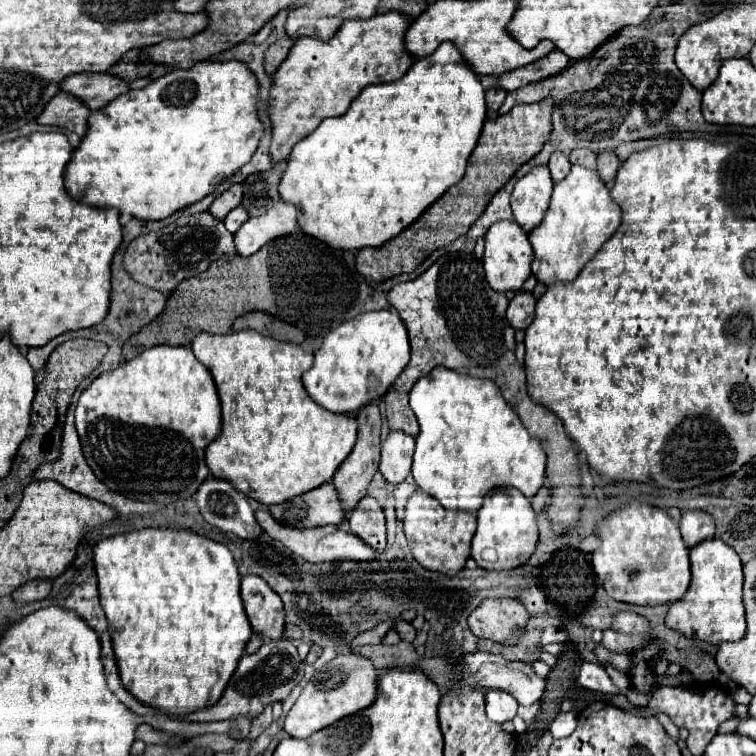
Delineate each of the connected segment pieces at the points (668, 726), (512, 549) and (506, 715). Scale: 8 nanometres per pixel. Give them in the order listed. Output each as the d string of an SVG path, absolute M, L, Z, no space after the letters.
M656 714L655 718L660 721L666 732L675 740L679 739L679 728L672 722L666 714Z
M501 488L487 496L477 512L477 532L473 536L471 556L483 570L519 568L535 552L537 534L537 520L529 500L515 488Z
M487 692L487 716L489 720L497 722L497 724L503 724L503 722L509 722L515 718L517 714L517 700L513 696L509 696L507 692Z

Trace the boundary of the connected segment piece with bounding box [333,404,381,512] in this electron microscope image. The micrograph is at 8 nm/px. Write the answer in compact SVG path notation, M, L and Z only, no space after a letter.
M367 404L357 412L357 422L359 422L359 438L357 444L353 448L353 452L347 456L347 460L337 468L335 476L333 476L333 486L339 494L341 500L341 508L345 512L353 510L357 506L357 502L365 496L367 486L373 478L373 474L377 472L379 466L379 432L381 432L381 414L379 414L379 406L377 404Z

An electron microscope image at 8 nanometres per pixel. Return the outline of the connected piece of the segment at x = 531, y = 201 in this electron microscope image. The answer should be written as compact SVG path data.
M537 166L527 176L523 176L511 194L511 208L515 214L515 222L523 232L531 232L545 216L549 198L553 190L553 180L549 176L549 168Z

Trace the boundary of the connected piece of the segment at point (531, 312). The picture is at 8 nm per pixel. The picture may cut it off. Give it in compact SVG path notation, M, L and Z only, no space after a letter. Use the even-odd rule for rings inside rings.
M517 292L509 302L507 320L513 330L525 330L535 316L535 298L529 292Z

